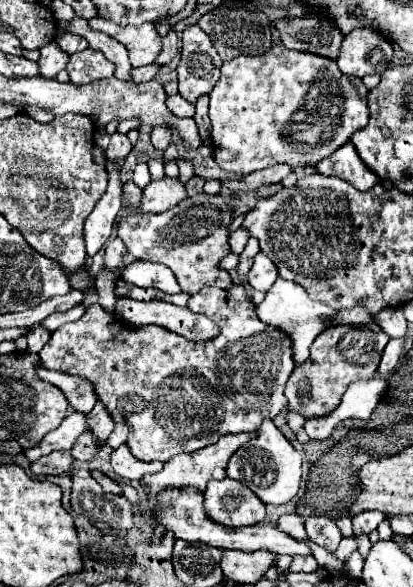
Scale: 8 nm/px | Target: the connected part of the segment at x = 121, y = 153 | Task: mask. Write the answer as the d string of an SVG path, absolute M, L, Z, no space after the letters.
M114 134L110 138L110 144L106 148L106 156L108 158L126 158L132 150L132 144L128 140L128 136L122 136L122 134Z

